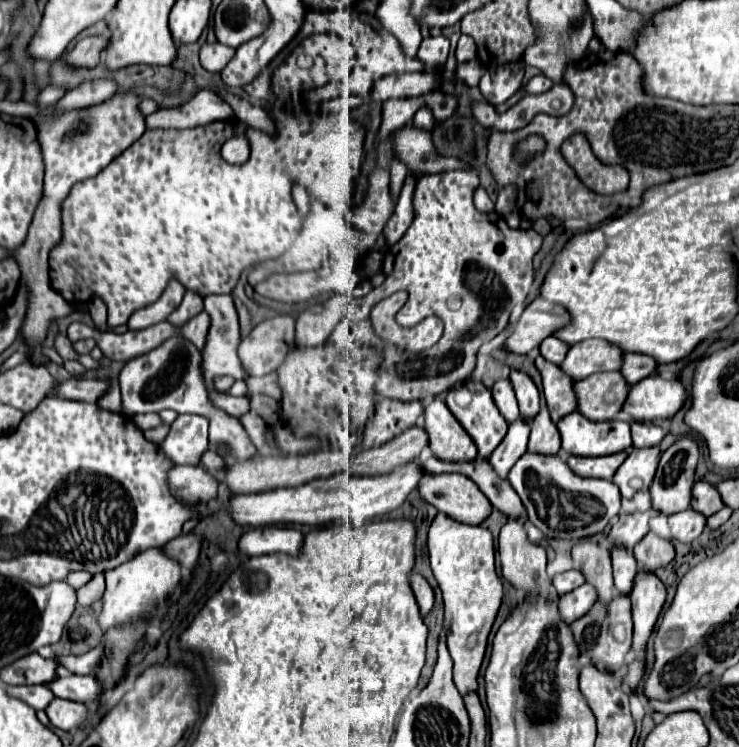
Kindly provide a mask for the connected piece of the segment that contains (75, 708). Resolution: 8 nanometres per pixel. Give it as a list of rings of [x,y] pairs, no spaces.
[[[54,699],[50,707],[46,707],[46,715],[54,727],[62,731],[78,731],[82,725],[86,725],[90,717],[90,709],[84,703]]]

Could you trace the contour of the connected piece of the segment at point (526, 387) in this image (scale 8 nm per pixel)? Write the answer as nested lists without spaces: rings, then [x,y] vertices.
[[[512,371],[510,381],[518,399],[518,409],[522,419],[532,419],[540,409],[540,393],[532,379],[522,371]]]

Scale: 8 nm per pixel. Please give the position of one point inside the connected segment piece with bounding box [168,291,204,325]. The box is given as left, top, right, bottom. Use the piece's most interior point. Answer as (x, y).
(191, 305)

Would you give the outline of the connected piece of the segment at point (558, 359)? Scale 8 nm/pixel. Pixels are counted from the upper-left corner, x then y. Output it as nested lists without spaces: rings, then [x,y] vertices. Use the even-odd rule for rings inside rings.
[[[546,337],[544,343],[540,345],[540,355],[554,365],[562,363],[562,359],[566,357],[566,351],[568,351],[568,345],[556,337]]]

